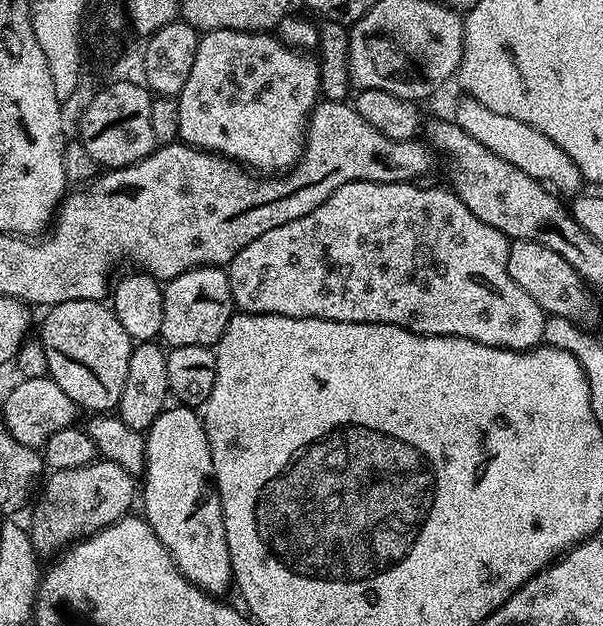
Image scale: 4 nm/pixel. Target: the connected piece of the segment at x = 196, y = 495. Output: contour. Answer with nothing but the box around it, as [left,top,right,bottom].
[142,404,233,595]

